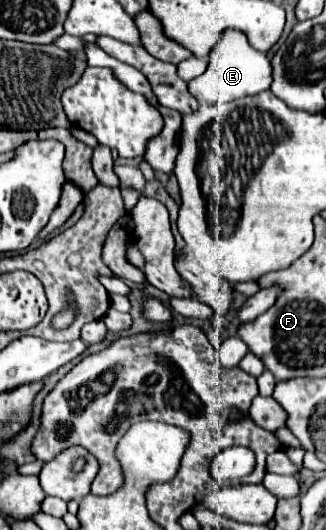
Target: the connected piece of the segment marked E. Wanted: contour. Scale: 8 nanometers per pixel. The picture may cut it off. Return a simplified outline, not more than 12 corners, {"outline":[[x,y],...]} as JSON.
{"outline":[[226,30],[208,70],[188,82],[198,102],[232,102],[270,86],[270,60]]}

